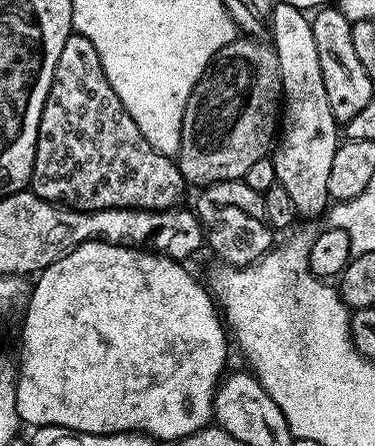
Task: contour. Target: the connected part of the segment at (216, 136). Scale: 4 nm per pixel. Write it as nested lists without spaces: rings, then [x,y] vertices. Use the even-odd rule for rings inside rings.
[[[237,37],[231,47],[224,47],[209,63],[207,69],[204,70],[203,77],[196,82],[194,89],[188,98],[186,105],[186,113],[182,117],[182,141],[180,142],[180,153],[178,156],[178,166],[185,184],[196,186],[196,189],[209,187],[211,183],[218,181],[230,181],[231,179],[243,179],[246,169],[250,169],[250,165],[255,165],[258,161],[262,161],[273,150],[274,140],[278,135],[278,116],[282,111],[282,92],[280,90],[280,66],[278,65],[278,57],[271,46],[262,44],[252,37]]]

